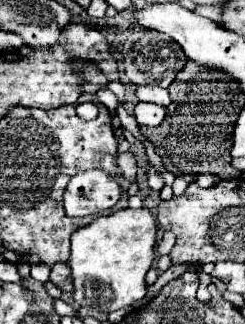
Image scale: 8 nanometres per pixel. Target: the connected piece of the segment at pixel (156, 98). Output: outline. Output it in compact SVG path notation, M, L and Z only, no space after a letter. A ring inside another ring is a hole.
M137 87L137 99L139 101L151 101L151 103L159 103L159 105L163 105L163 107L167 107L169 103L171 103L171 99L167 97L167 91L163 91L163 89L151 89L151 87Z

